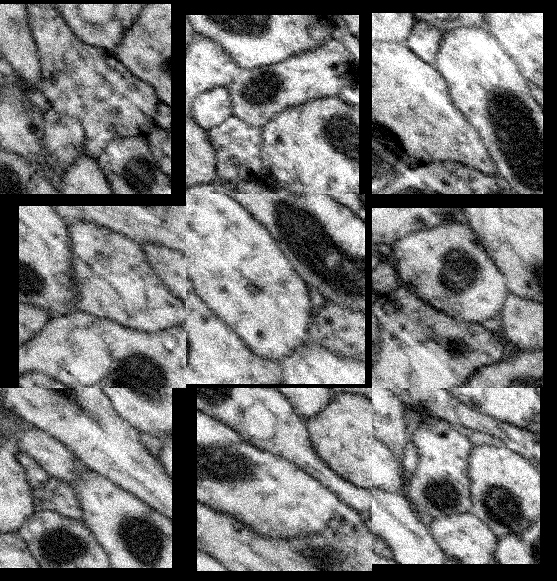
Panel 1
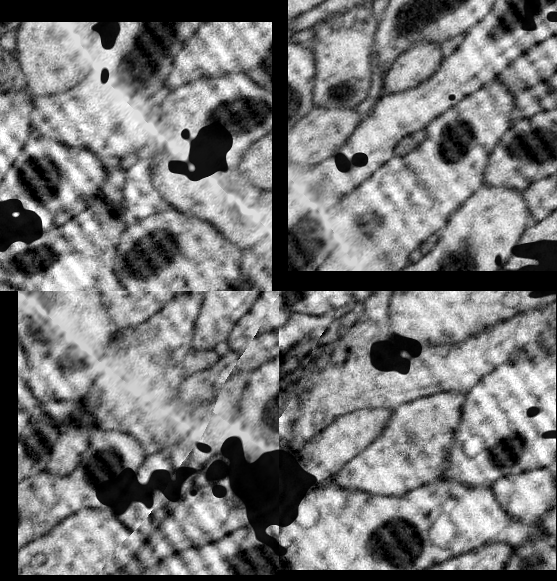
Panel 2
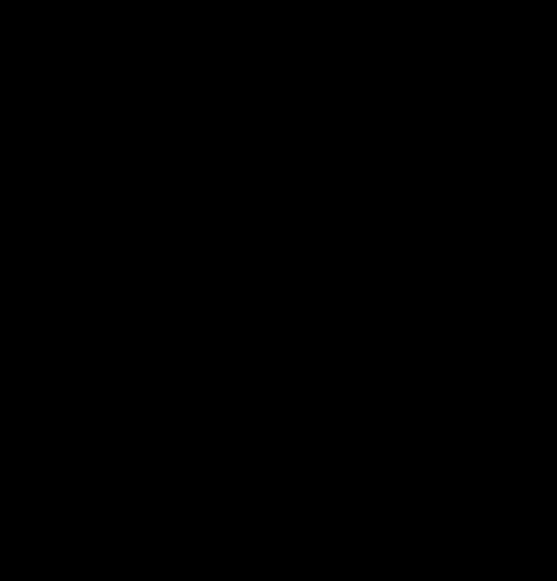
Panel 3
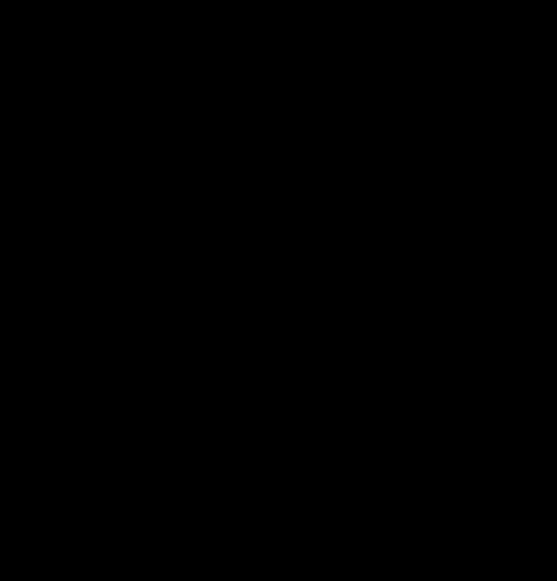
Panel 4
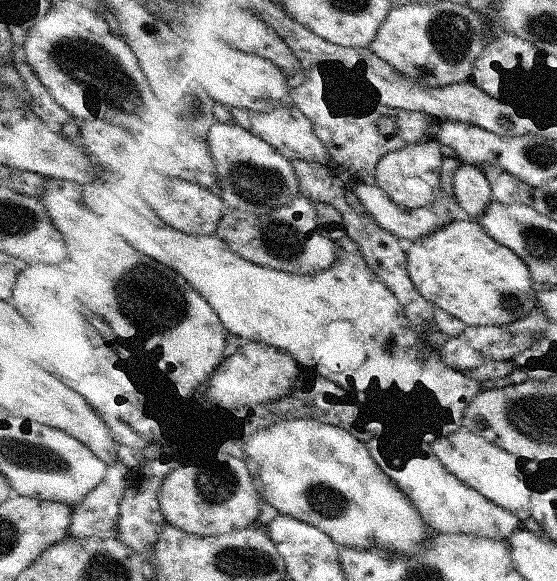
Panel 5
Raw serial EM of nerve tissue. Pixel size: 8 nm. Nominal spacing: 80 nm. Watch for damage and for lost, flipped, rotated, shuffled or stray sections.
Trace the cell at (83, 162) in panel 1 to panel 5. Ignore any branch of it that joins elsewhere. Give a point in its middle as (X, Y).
(413, 225)

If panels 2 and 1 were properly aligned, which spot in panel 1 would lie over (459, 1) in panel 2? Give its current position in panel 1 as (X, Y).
(150, 407)

